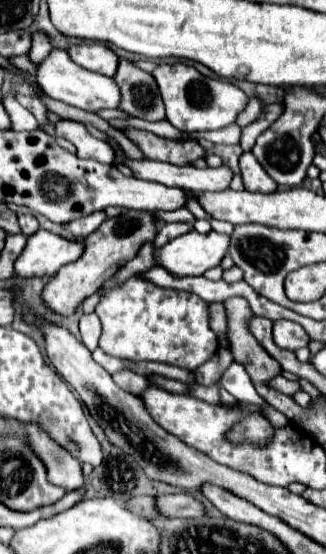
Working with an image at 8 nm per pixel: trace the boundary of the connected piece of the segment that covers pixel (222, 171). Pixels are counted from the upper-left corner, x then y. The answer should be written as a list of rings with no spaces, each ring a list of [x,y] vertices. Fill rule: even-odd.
[[[125,157],[125,165],[133,169],[135,177],[139,179],[149,179],[163,183],[167,187],[185,187],[191,189],[193,193],[201,191],[223,191],[229,187],[233,179],[233,171],[227,165],[219,165],[215,169],[205,167],[205,169],[195,169],[191,165],[177,167],[171,163],[161,163],[161,161],[129,161]]]

